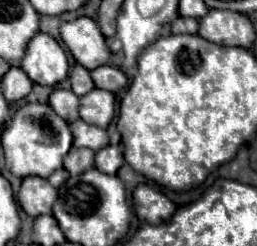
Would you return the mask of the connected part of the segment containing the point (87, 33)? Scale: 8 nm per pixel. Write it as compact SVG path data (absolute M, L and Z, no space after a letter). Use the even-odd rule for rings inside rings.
M78 17L74 21L64 23L60 27L60 37L72 51L74 59L88 71L108 63L110 59L110 49L106 45L106 39L96 21L90 17Z

